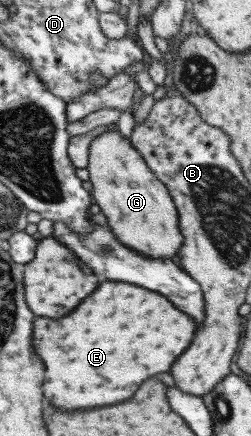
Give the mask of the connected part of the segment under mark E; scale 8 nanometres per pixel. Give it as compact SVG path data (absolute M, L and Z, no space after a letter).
M107 281L97 293L93 293L93 297L89 297L89 301L85 301L85 305L81 305L81 309L69 317L61 321L47 317L37 319L37 349L49 365L45 393L49 393L53 405L67 411L105 407L125 401L133 397L145 379L169 371L171 363L175 363L175 359L189 347L193 333L193 317L179 311L167 297L137 285Z

